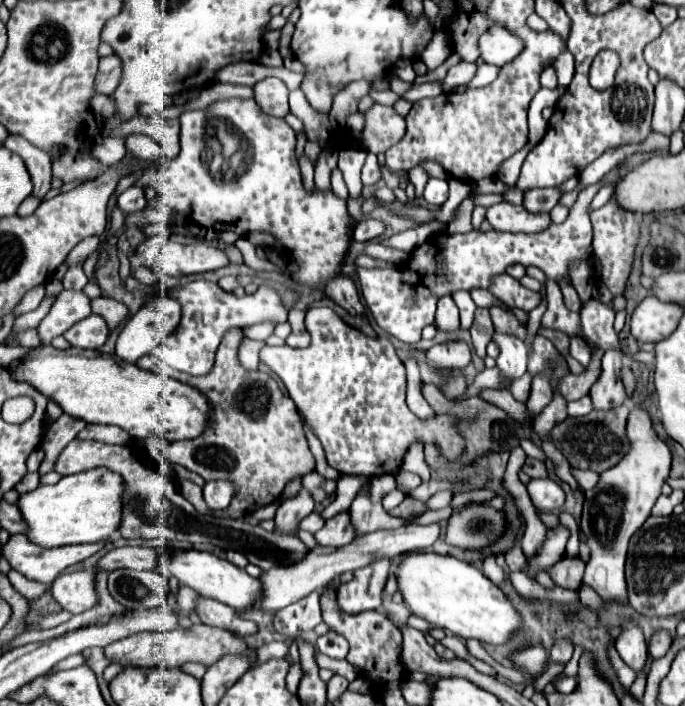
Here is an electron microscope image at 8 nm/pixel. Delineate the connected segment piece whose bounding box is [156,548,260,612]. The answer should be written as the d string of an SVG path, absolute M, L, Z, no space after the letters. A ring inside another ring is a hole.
M194 548L192 550L176 550L176 554L172 554L172 558L168 558L168 562L162 562L156 572L160 572L166 578L174 576L184 586L190 586L192 590L196 590L200 596L220 600L222 604L232 606L240 612L252 608L260 598L258 578L248 576L246 570L232 566L228 560L224 560L212 552L202 552L202 550L194 550Z

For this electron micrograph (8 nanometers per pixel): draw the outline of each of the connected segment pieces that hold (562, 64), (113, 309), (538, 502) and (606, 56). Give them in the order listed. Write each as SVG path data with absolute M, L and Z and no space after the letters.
M564 50L558 56L558 60L552 64L554 70L556 70L556 76L560 78L560 84L564 84L564 86L570 84L572 76L574 76L574 62L570 62L570 60L572 60L572 54L568 50Z
M96 298L96 300L92 300L92 312L102 316L106 320L110 332L114 332L118 328L118 324L128 316L128 306L122 302L116 302L112 298Z
M552 478L530 480L526 488L532 498L532 504L540 512L558 512L564 504L564 490Z
M602 50L590 68L590 86L594 90L606 90L614 82L614 72L620 66L619 56L612 50Z

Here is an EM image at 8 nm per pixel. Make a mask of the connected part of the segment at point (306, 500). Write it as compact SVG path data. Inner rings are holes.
M300 490L298 496L284 500L274 516L276 532L278 534L296 534L298 524L304 516L308 516L314 510L314 500L306 490Z

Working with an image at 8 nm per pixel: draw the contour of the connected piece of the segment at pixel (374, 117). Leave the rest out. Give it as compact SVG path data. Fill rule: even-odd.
M374 104L366 112L366 128L362 132L362 148L374 154L386 152L390 146L402 140L406 132L404 118L396 114L392 106Z

